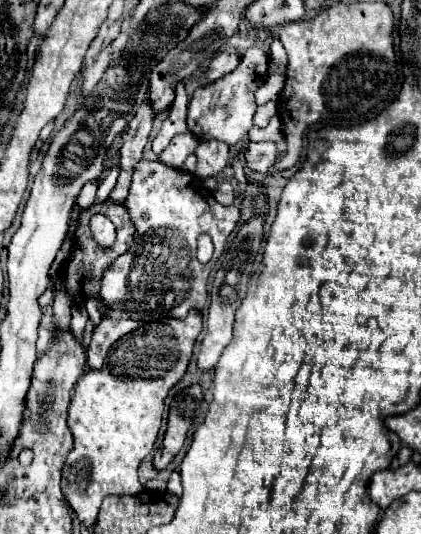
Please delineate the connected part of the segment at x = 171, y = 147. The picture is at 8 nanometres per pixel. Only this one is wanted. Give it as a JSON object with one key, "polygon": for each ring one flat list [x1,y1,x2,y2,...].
{"polygon":[[184,132,184,134,178,134,172,138,172,142,166,146,166,150,158,156,158,162,170,166,170,168,180,168,184,164,184,160,194,154,198,146,198,140,190,134,190,132]]}

